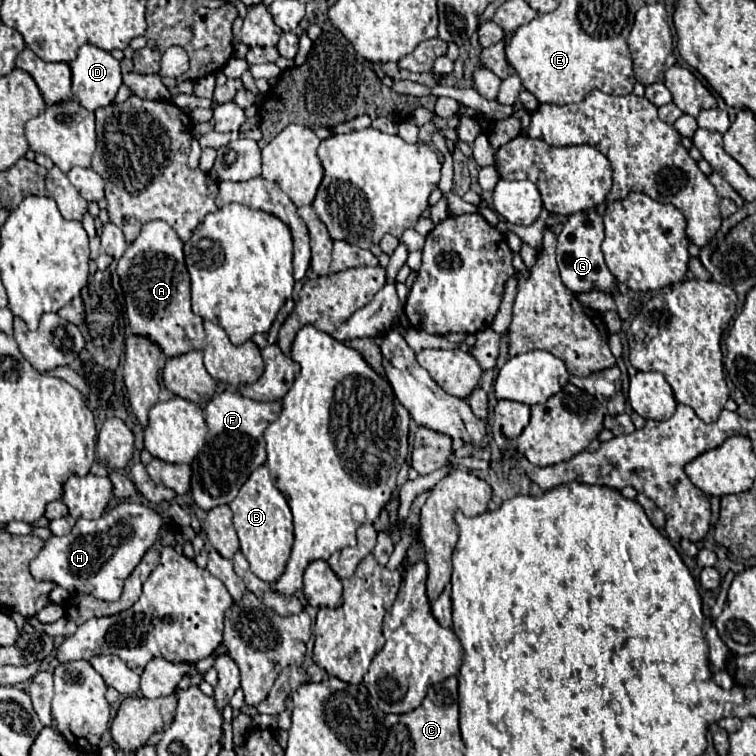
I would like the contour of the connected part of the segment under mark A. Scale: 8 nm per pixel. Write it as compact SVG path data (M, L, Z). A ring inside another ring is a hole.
M151 220L141 228L139 238L133 244L129 244L125 254L121 256L121 260L117 264L117 274L121 278L127 318L129 318L133 334L149 336L151 340L155 340L161 346L161 350L169 358L185 354L187 350L203 350L203 346L205 346L203 318L193 314L193 310L191 310L191 280L189 280L189 272L187 272L185 260L183 260L183 242L179 240L175 230L167 222Z

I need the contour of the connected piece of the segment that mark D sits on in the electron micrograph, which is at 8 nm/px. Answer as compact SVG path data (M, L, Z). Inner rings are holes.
M91 44L79 48L77 58L71 62L71 74L75 80L73 96L91 112L109 106L123 84L119 62Z

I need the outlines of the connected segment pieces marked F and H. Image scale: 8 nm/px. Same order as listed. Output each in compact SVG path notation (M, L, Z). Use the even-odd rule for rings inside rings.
M225 390L223 394L211 398L205 408L205 422L209 426L207 442L191 464L191 496L201 510L209 512L215 506L231 504L251 472L265 464L267 454L263 432L279 416L279 412L279 402L255 402L235 390Z
M121 502L97 520L77 520L65 536L51 536L31 560L31 576L41 582L55 582L69 594L93 594L99 600L115 602L121 596L123 582L135 570L143 554L159 536L163 518L143 504Z

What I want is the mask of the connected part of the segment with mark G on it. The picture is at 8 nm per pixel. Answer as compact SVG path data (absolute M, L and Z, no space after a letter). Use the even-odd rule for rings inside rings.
M595 210L589 212L577 212L567 218L563 224L563 230L557 240L557 264L563 278L563 284L573 292L591 292L591 290L613 290L613 276L605 266L601 242L605 238L605 226L601 214Z

